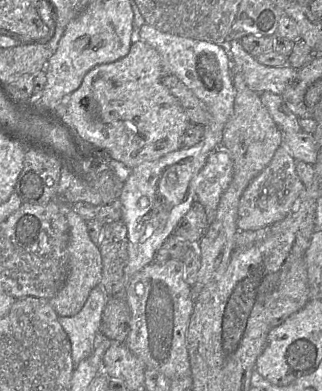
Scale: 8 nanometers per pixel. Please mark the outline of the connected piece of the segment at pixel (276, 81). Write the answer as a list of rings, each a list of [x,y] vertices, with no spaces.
[[[229,40],[227,51],[247,86],[259,94],[271,92],[281,95],[286,86],[297,78],[298,70],[288,65],[278,68],[259,63],[256,57],[243,49],[239,40]]]

